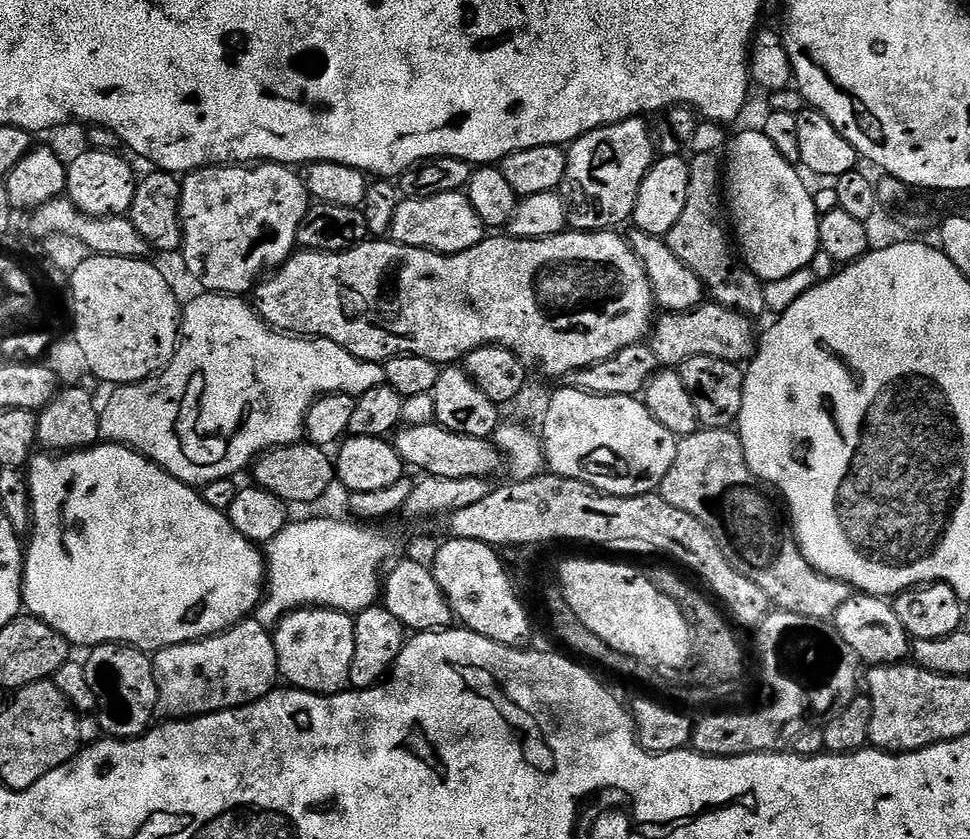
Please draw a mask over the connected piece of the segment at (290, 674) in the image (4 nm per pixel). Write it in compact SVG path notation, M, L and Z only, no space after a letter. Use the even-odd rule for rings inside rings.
M309 606L298 608L295 612L281 618L274 629L276 653L280 676L291 687L300 688L304 692L316 692L320 696L336 696L349 687L350 662L354 662L354 626L355 619L347 612L335 612L333 608L317 608Z

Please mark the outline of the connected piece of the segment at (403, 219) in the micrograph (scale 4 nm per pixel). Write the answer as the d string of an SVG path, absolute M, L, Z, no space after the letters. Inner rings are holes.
M451 192L434 194L434 198L421 200L401 199L398 210L394 210L390 236L402 246L426 248L442 256L453 256L478 246L486 238L486 229L482 218L474 214L467 195L464 192Z

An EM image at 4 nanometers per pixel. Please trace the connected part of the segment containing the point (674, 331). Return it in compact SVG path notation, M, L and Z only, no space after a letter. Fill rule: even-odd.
M705 302L688 312L664 312L661 317L653 323L650 347L657 365L665 369L679 369L681 362L695 356L722 358L743 365L756 355L758 332L752 329L753 321L720 304Z

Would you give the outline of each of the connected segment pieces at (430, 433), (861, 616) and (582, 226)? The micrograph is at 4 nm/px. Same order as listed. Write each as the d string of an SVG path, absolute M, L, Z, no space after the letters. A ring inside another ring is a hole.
M438 423L426 426L404 426L395 433L394 447L409 469L417 468L437 480L474 480L492 478L502 468L502 452L491 439L466 438L466 434L454 434Z
M853 594L842 606L838 606L834 617L836 633L858 654L861 662L868 666L877 664L899 664L910 656L908 631L898 622L895 607L887 599L879 596Z
M633 118L595 128L573 140L567 154L566 172L558 189L568 212L567 227L573 232L607 232L619 229L619 224L627 225L642 178L646 178L658 156L649 125L643 119Z

